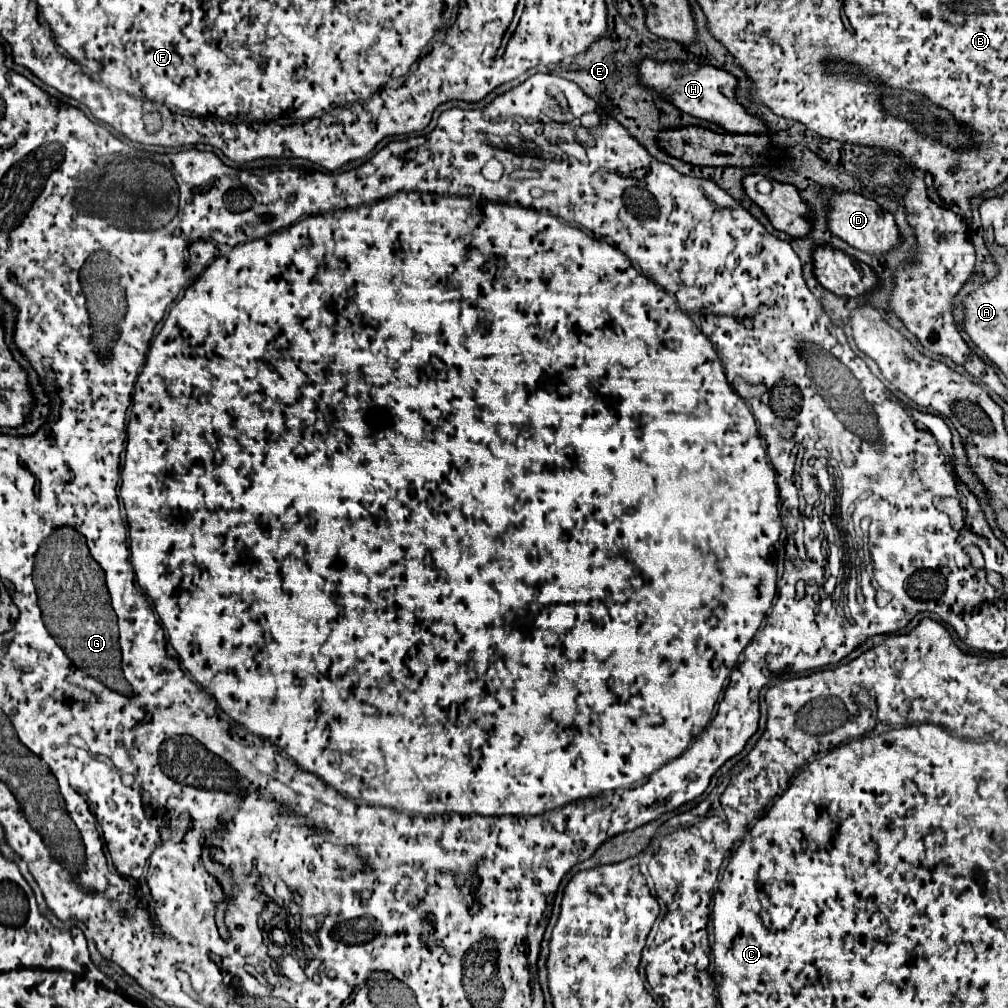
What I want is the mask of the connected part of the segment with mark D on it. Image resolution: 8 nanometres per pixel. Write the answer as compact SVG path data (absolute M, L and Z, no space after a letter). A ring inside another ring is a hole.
M840 192L840 194L832 196L830 204L828 204L828 212L826 212L826 222L834 236L842 238L852 248L858 248L868 254L886 254L900 242L898 226L896 226L892 214L886 212L884 208L880 208L874 200L864 198L856 192Z

